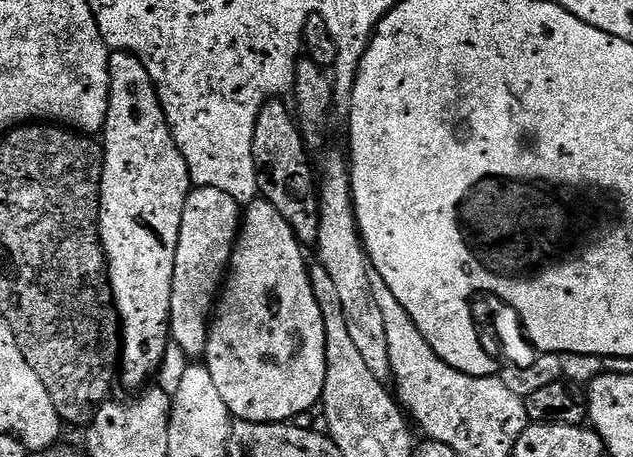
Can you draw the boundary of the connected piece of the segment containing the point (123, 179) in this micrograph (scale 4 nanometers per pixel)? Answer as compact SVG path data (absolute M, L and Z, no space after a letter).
M116 50L109 60L111 69L111 95L109 96L109 112L107 113L107 125L101 131L101 145L103 148L103 179L101 180L101 200L99 201L99 241L103 244L103 252L107 255L107 277L111 280L111 291L115 297L115 307L119 309L119 321L121 323L121 382L129 389L138 391L143 381L158 368L167 354L167 346L171 342L171 297L173 296L173 268L177 260L177 244L181 236L181 216L185 212L185 200L193 189L191 173L185 164L185 156L175 143L175 137L171 135L171 125L163 111L163 105L159 103L159 97L155 91L155 85L151 83L149 72L141 64L141 60L135 54L127 54L124 50Z

